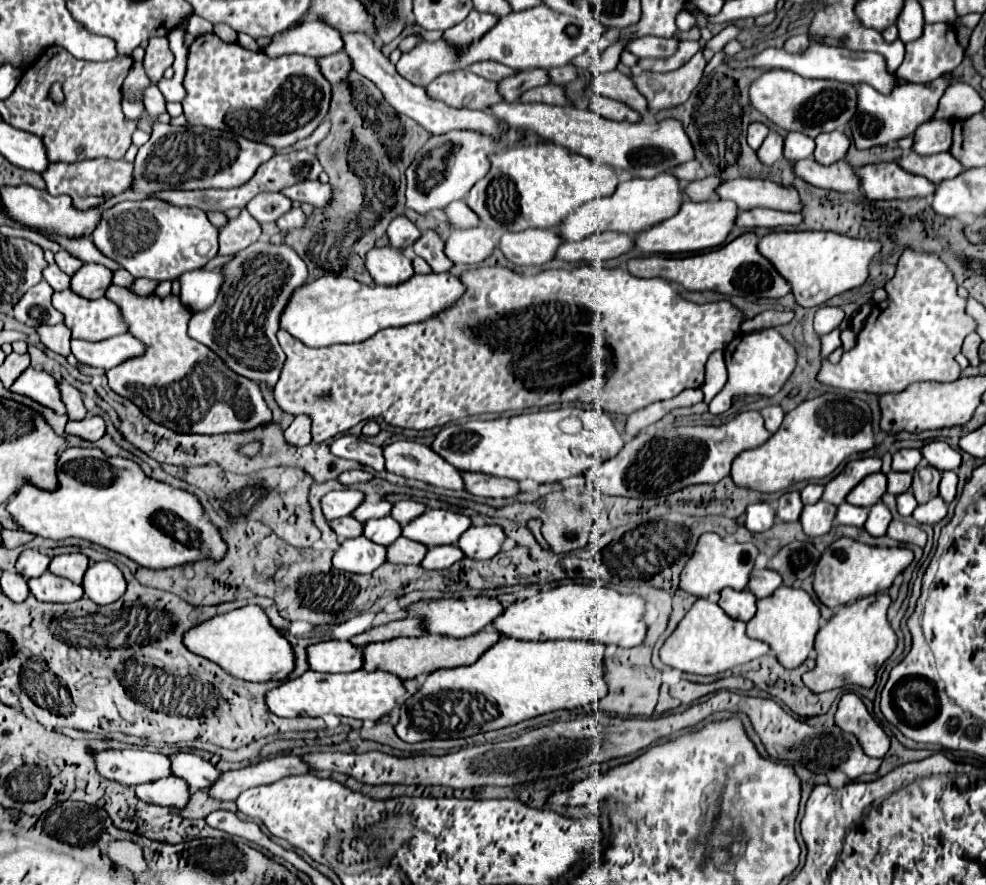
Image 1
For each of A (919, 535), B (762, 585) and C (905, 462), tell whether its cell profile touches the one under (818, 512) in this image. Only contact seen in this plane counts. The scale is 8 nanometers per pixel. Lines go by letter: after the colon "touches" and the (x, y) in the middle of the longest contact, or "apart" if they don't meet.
A: apart
B: apart
C: apart

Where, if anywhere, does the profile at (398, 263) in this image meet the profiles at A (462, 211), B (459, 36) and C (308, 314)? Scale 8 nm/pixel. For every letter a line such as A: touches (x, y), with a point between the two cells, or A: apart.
A: apart
B: apart
C: touches (394, 285)

